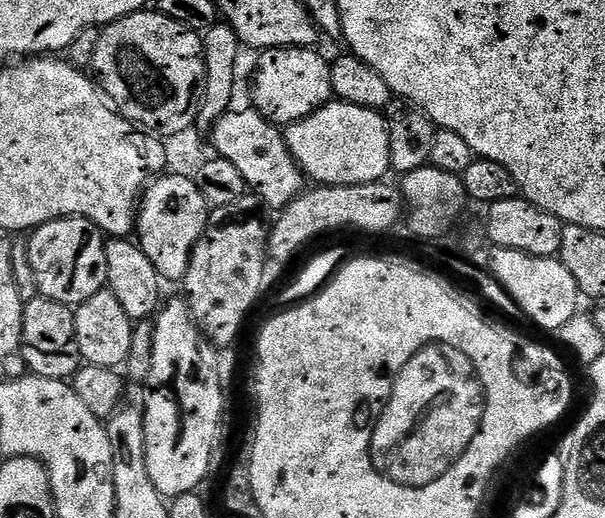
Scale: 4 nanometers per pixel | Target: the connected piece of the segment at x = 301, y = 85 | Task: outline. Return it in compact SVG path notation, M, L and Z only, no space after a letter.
M279 47L273 51L263 52L256 63L256 76L252 79L252 99L255 110L259 111L262 117L266 117L271 123L287 125L297 123L310 113L333 98L332 86L330 85L330 63L326 58L319 55L319 50L311 47Z

